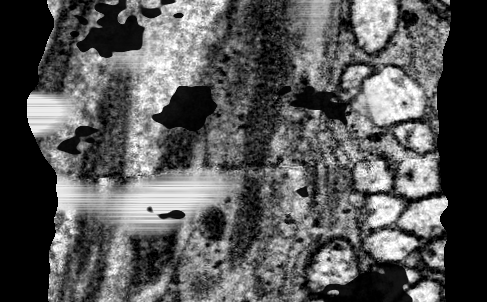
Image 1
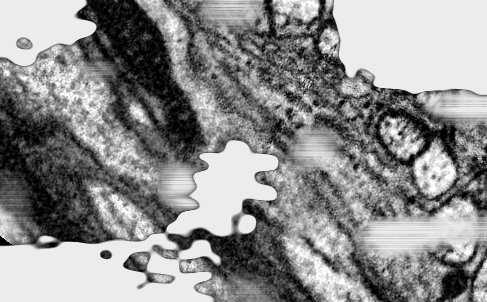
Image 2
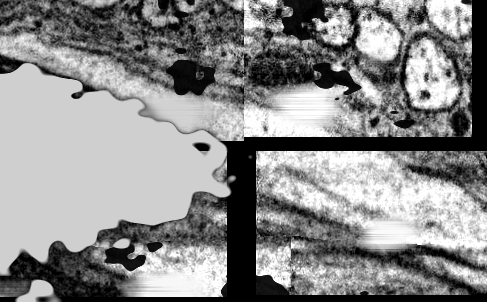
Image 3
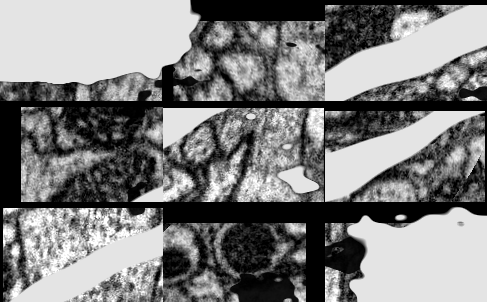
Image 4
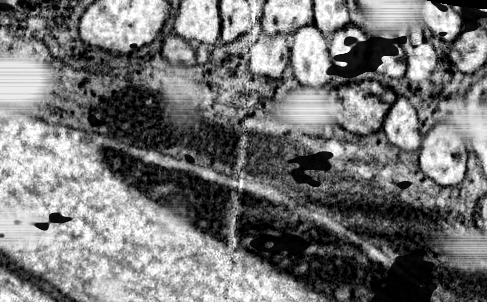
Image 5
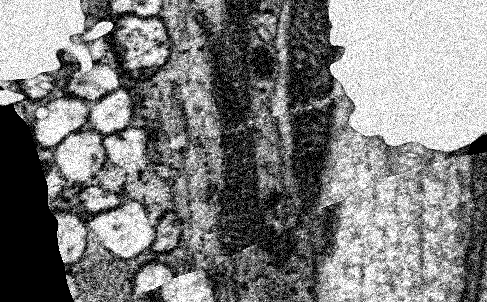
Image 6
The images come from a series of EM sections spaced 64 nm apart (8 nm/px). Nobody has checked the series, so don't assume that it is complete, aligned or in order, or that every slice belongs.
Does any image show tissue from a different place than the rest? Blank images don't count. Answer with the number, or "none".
4

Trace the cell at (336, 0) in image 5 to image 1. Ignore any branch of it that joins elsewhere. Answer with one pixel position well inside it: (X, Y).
(428, 218)

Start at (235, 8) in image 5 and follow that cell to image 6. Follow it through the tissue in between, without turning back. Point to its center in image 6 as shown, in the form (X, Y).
(94, 199)

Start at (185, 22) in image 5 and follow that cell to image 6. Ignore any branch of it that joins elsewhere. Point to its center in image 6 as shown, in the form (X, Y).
(125, 230)

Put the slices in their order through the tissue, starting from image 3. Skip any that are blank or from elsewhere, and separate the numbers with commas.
3, 2, 1, 6, 5

